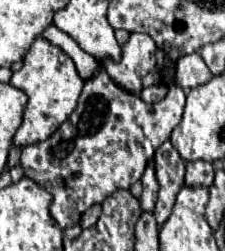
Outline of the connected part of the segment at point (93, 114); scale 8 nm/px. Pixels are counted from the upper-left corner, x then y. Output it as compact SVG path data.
M103 69L91 79L87 79L77 109L69 115L69 119L47 141L27 145L21 155L25 177L33 179L39 187L43 187L53 195L51 215L59 223L59 227L67 229L79 225L83 211L87 211L91 205L103 203L105 197L109 197L113 191L129 189L133 183L137 183L145 171L145 165L154 156L153 145L161 145L163 141L167 141L173 127L181 121L183 105L185 105L185 93L177 85L169 87L169 93L163 101L149 104L141 101L139 95L127 93L121 87L117 87Z

